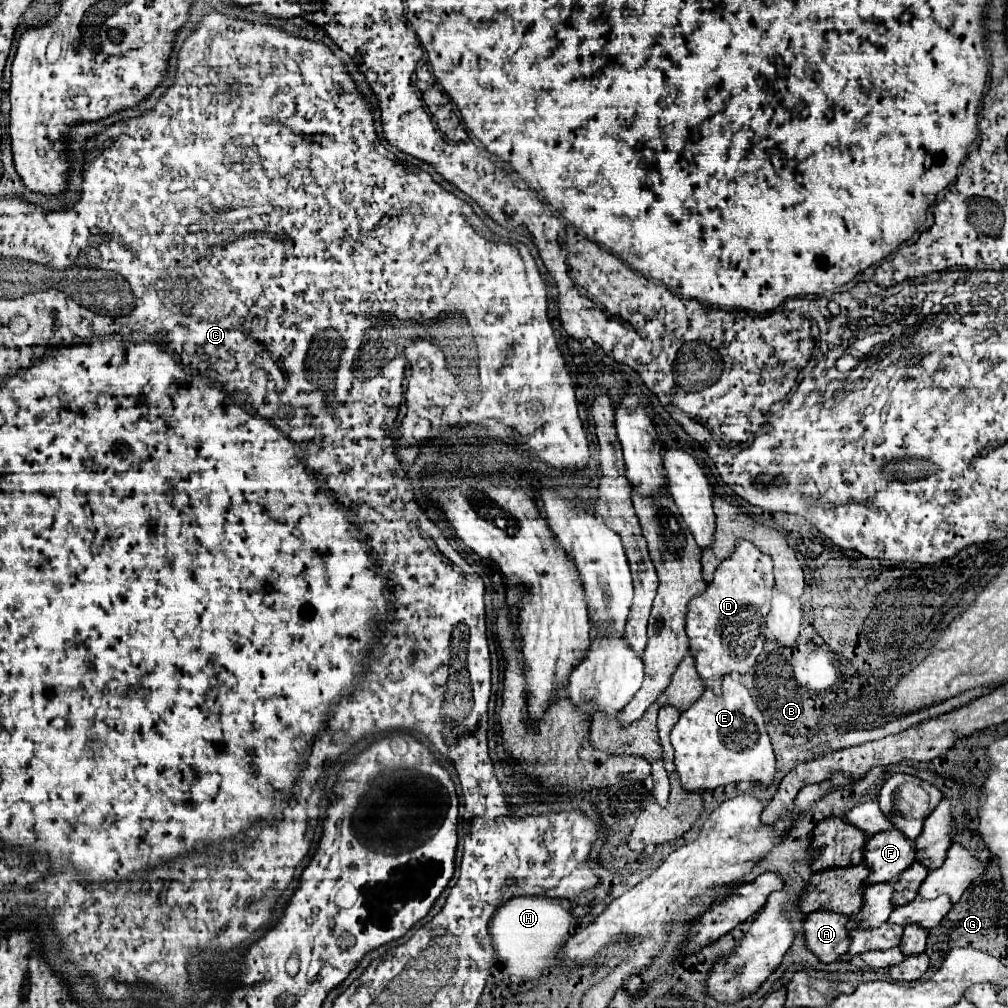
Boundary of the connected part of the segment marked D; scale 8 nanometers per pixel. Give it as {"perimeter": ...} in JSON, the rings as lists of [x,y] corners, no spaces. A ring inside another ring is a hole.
{"perimeter":[[[738,538],[734,552],[718,564],[706,590],[690,600],[686,614],[690,650],[696,660],[698,674],[714,692],[720,690],[724,674],[748,672],[762,652],[766,640],[764,622],[770,610],[772,588],[774,576],[770,556],[760,552],[750,540]]]}

